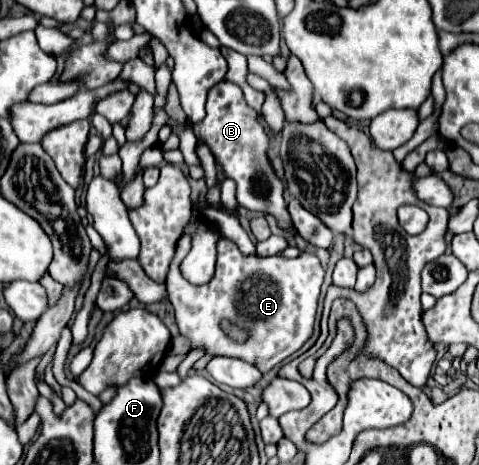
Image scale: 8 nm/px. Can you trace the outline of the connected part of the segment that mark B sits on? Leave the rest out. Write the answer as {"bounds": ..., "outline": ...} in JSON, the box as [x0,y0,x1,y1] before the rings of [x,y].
{"bounds":[195,82,293,232],"outline":[[[221,82],[209,90],[207,96],[207,116],[203,122],[195,124],[195,136],[203,138],[211,148],[213,156],[221,162],[225,176],[237,182],[237,202],[253,212],[273,214],[281,228],[293,232],[289,212],[285,208],[283,182],[275,176],[273,168],[267,160],[269,132],[257,122],[257,112],[247,106],[243,92],[237,84]]]}

